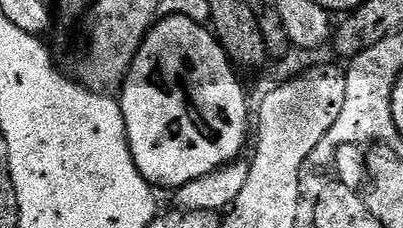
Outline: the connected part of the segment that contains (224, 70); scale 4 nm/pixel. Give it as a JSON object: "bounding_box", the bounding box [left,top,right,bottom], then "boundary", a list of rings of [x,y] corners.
{"bounding_box":[120,17,252,191],"boundary":[[[168,17],[165,21],[158,22],[157,25],[154,26],[153,29],[150,30],[148,36],[144,39],[144,43],[140,47],[140,51],[136,55],[136,59],[132,63],[132,67],[130,68],[130,73],[127,75],[125,81],[122,82],[120,86],[120,100],[122,102],[122,114],[124,115],[124,123],[126,124],[126,134],[128,135],[128,143],[130,144],[130,150],[132,151],[132,159],[136,163],[136,167],[140,171],[140,175],[144,175],[144,179],[149,181],[151,186],[159,187],[158,185],[163,185],[164,188],[170,189],[170,191],[177,190],[180,185],[187,185],[189,181],[192,179],[200,179],[204,175],[208,175],[212,171],[216,171],[222,165],[227,165],[230,161],[239,160],[242,148],[247,148],[248,145],[248,137],[246,141],[246,128],[251,128],[252,125],[252,117],[246,114],[246,93],[242,90],[242,85],[238,82],[238,77],[236,74],[235,66],[232,64],[229,57],[226,56],[226,53],[222,49],[222,44],[218,41],[217,37],[214,36],[213,32],[205,24],[193,21],[192,19],[188,19],[187,17]]]}

